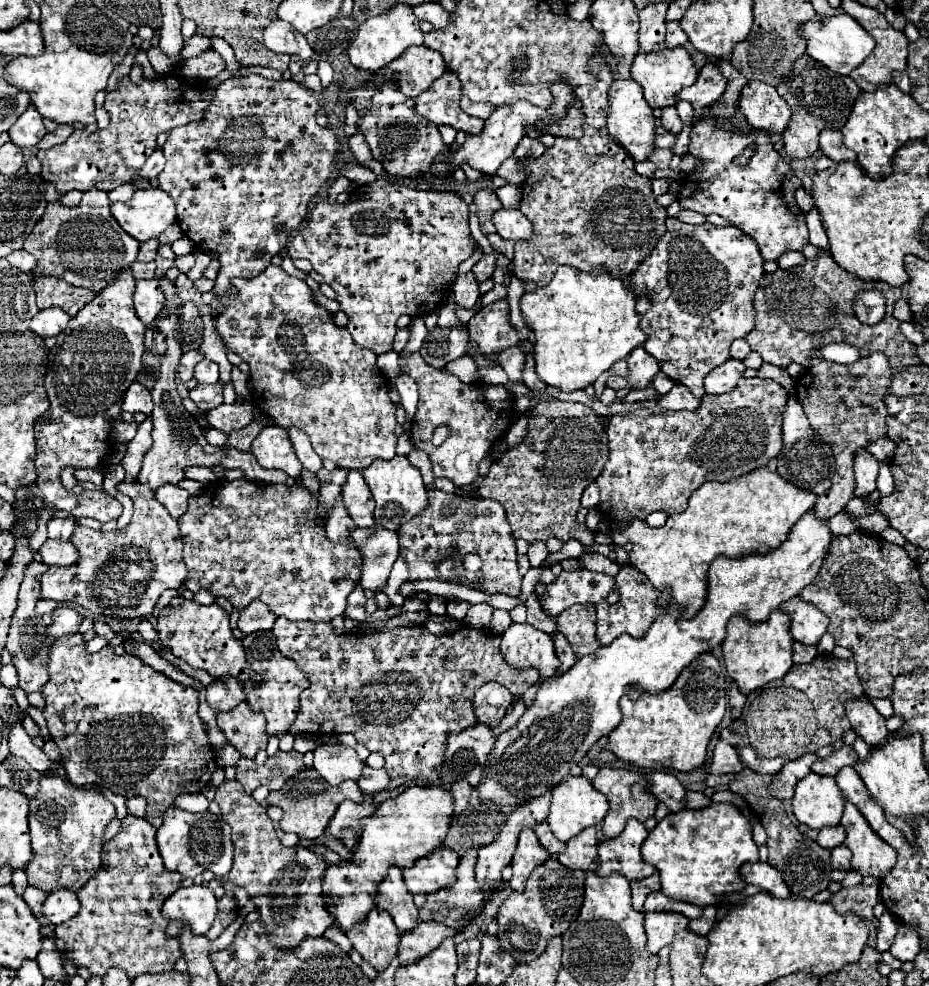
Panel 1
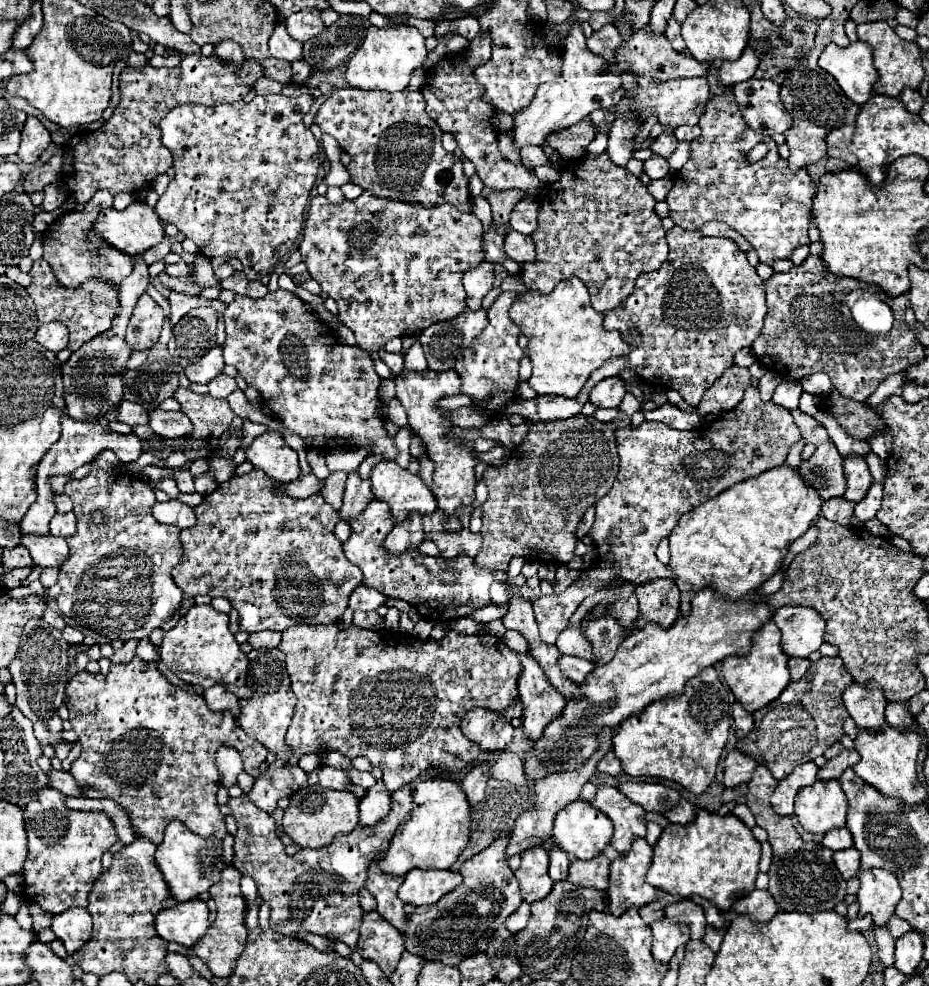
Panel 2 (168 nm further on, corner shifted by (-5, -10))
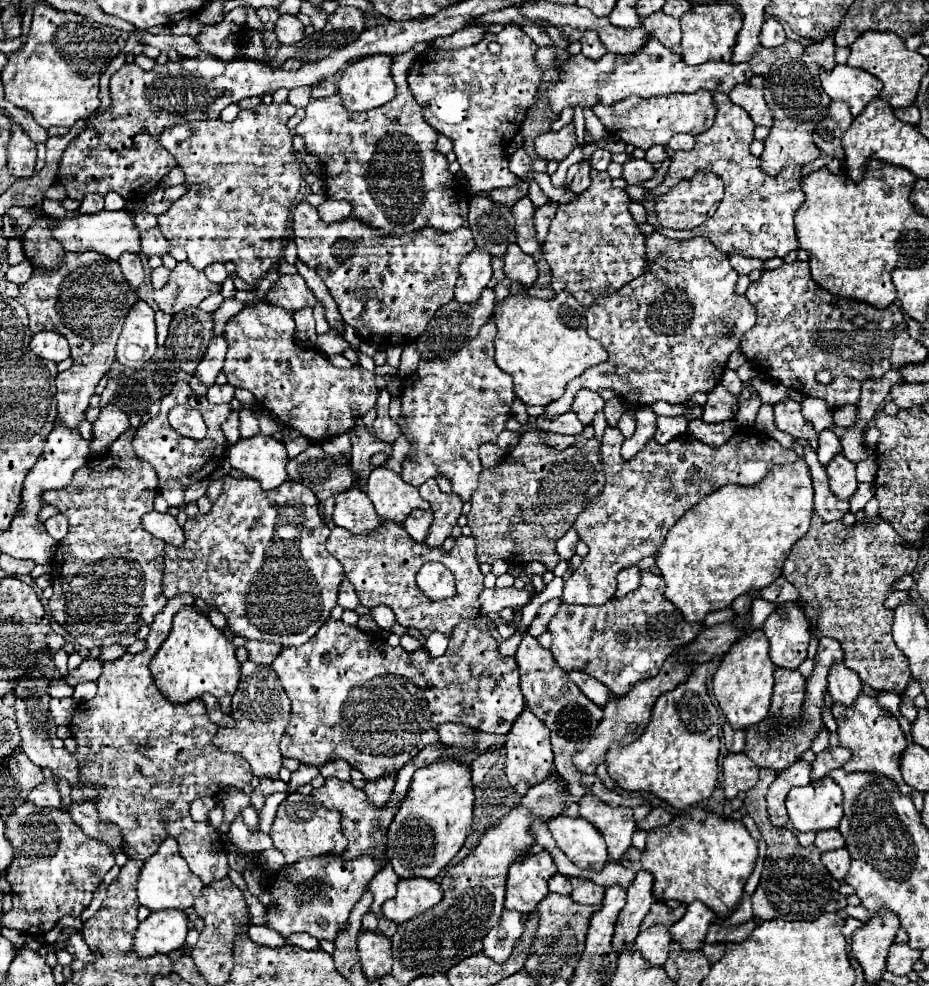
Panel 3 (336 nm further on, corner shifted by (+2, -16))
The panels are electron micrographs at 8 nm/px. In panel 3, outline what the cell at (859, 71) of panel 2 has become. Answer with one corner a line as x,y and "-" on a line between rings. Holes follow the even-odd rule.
834,66
832,72
820,72
822,88
832,100
844,100
850,106
852,116
858,116
864,106
876,98
882,90
882,84
876,76
852,68
852,66

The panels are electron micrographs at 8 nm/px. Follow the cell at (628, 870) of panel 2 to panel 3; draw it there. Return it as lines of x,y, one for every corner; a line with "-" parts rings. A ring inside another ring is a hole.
640,870
632,882
632,886
626,890
628,900
624,910
618,916
616,922
616,932
612,938
612,952
620,954
626,944
634,944
638,932
640,932
640,922
648,914
652,902
656,898
652,896
652,876
646,870

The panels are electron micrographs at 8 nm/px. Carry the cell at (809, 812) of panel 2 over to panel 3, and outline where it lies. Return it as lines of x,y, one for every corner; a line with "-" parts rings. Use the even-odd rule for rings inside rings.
826,776
804,788
792,788
786,798
786,808
798,832
838,828
842,820
842,790

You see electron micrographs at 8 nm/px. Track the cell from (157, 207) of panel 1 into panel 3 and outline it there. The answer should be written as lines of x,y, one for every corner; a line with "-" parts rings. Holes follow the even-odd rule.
102,210
96,214
78,214
74,218
56,218
50,228
52,238
56,238
68,252
96,250
110,260
118,260
122,252
140,252
140,232
132,222
132,214
128,214
126,210

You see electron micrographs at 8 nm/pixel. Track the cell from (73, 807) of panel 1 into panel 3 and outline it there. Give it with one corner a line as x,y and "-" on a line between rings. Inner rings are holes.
24,802
6,818
4,836
12,844
14,856
18,858
42,858
44,856
44,868
28,868
28,870
8,868
6,870
6,880
12,886
12,910
2,916
2,926
20,930
24,934
46,934
56,926
56,922
62,916
66,914
80,916
82,910
90,904
92,894
102,882
104,874
114,866
112,850
106,844
86,836
82,828
72,822
70,814
60,808
40,808
40,806
34,806
32,802

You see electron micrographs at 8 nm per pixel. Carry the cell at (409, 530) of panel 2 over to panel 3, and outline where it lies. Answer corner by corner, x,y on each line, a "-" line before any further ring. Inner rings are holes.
412,510
410,512
410,516
404,522
404,528
408,530
408,534
414,542
422,542
426,538
432,518
434,516
432,516
430,510

